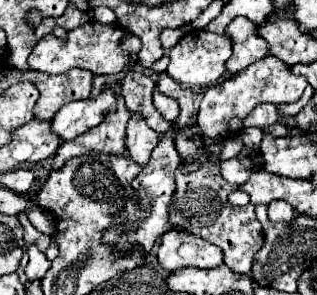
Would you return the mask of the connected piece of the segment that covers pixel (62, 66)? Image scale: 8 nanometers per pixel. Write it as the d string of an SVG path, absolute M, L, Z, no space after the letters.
M86 22L78 30L68 32L68 42L62 42L54 38L52 34L48 34L48 38L42 38L36 44L34 52L30 54L28 64L36 72L50 72L50 74L68 72L70 68L90 70L92 74L118 74L118 72L128 70L134 64L130 54L122 50L122 40L126 36L130 36L130 32L120 24L104 26L100 22Z

